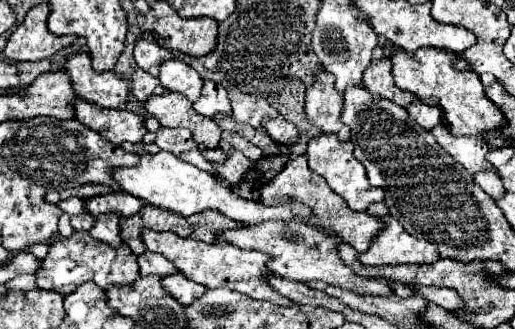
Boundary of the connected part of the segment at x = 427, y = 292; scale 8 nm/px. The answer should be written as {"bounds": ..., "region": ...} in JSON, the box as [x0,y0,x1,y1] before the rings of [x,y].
{"bounds":[416,287,462,309],"region":[[[422,287],[422,289],[416,289],[418,291],[418,295],[420,297],[424,297],[426,301],[432,301],[432,303],[436,303],[438,307],[442,307],[442,309],[460,309],[460,305],[462,305],[462,301],[460,301],[460,297],[456,297],[456,293],[452,291],[452,289],[436,289],[436,287]]]}

